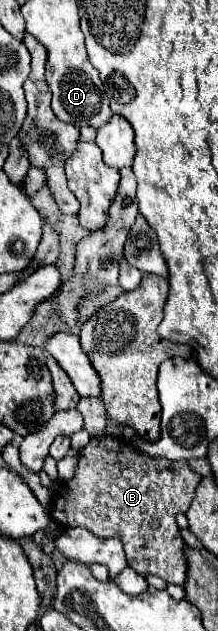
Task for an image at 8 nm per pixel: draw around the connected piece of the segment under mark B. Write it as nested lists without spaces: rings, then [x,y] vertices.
[[[97,436],[97,438],[91,438],[91,442],[79,452],[79,464],[77,464],[75,476],[71,482],[67,482],[67,492],[59,492],[63,498],[63,504],[53,502],[51,516],[63,528],[81,526],[103,540],[117,536],[123,542],[127,564],[133,570],[145,576],[155,574],[171,584],[185,584],[185,578],[187,578],[187,558],[183,554],[185,542],[181,538],[175,516],[179,512],[189,510],[199,482],[201,482],[201,476],[189,466],[187,460],[173,462],[173,460],[151,458],[115,436]]]

